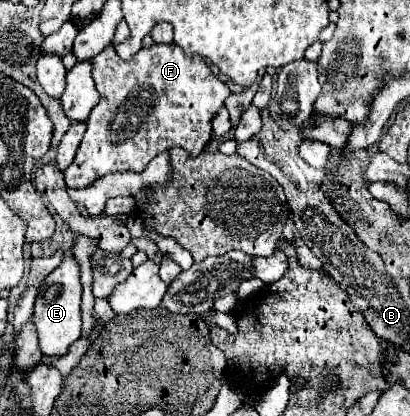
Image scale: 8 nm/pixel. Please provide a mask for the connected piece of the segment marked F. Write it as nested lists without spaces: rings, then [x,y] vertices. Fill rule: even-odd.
[[[154,43],[130,61],[122,61],[114,45],[108,45],[92,65],[100,103],[92,109],[78,153],[64,171],[70,189],[88,187],[112,171],[144,171],[154,155],[176,145],[192,157],[200,155],[212,137],[210,121],[230,95],[202,57],[184,55],[176,43]]]

